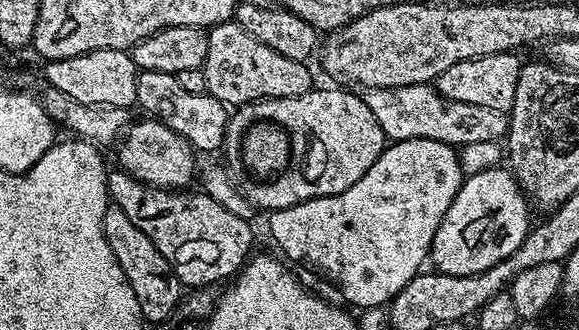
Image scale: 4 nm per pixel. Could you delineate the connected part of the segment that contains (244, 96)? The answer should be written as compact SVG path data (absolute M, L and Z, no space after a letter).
M234 20L219 22L217 26L209 27L206 34L206 59L200 67L206 81L206 93L230 108L245 106L247 102L260 102L263 98L295 98L307 94L315 85L310 68L307 63L288 60L288 56L280 56L280 52L256 40L256 36L252 36Z

